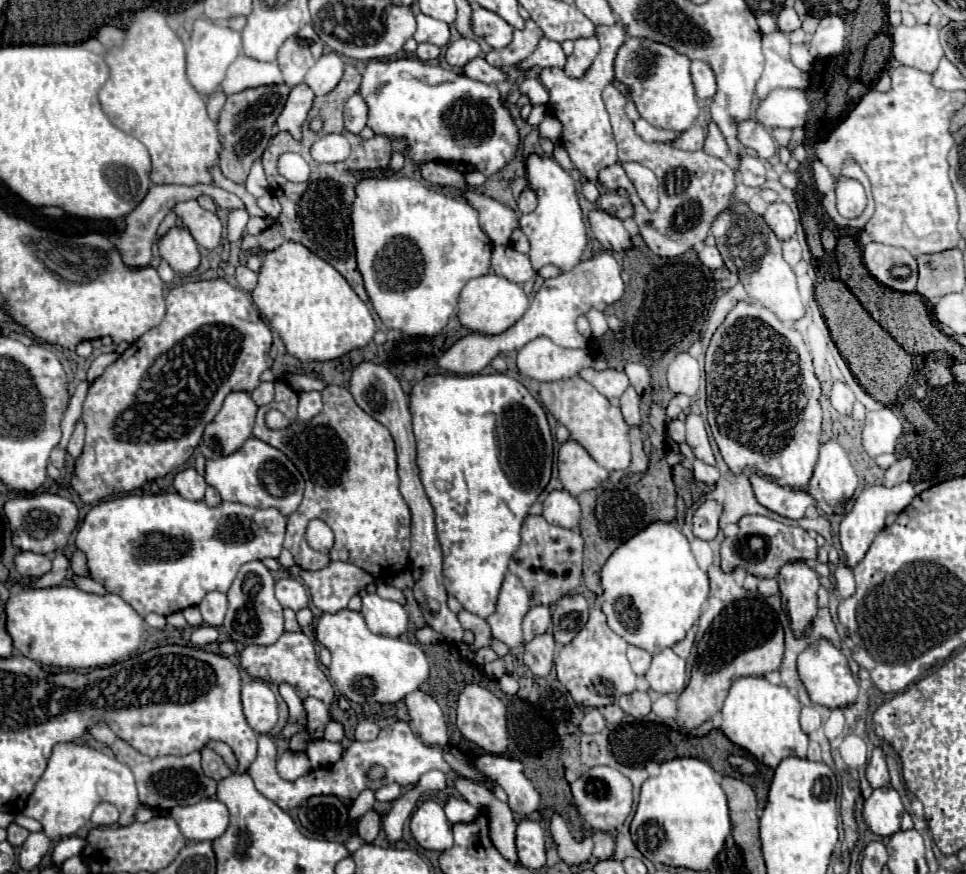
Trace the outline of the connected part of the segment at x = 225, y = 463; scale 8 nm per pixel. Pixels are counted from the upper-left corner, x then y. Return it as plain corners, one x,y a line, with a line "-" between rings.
248,438
246,444
230,456
206,462
206,484
216,488
226,502
240,502
254,508
280,508
282,516
296,512
304,494
304,478
284,452
270,444

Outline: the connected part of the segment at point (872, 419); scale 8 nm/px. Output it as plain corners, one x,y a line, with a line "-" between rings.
880,408
866,414
862,430
862,448
868,456
892,454
902,434
902,420
890,408

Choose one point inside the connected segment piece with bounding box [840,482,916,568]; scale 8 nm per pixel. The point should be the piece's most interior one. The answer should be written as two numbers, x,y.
860,526

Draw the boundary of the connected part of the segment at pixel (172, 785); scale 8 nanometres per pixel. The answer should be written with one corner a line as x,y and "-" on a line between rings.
96,724
90,728
90,734
112,748
116,758
124,764
128,764
136,776
136,786
138,786
138,796
140,802
154,808
154,810
170,810
174,806
190,806
196,804
204,798
212,798
216,794
216,780
208,778
202,772
200,766
200,752
192,752
188,756
160,756
160,758
150,758
142,756
138,750
134,750
130,744
120,740
106,724

